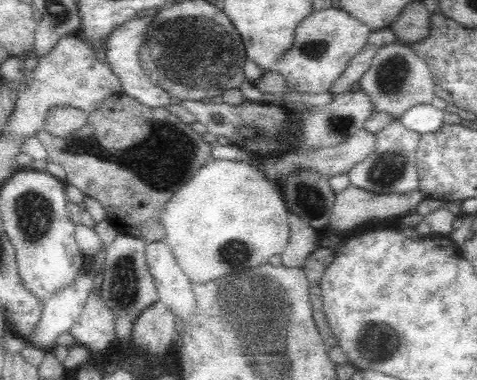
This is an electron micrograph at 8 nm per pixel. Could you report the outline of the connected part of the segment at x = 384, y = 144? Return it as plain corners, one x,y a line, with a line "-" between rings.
392,120
374,133
373,153
348,172
351,185
377,194
407,194
418,189
419,175
416,152
421,134
407,129
400,120

